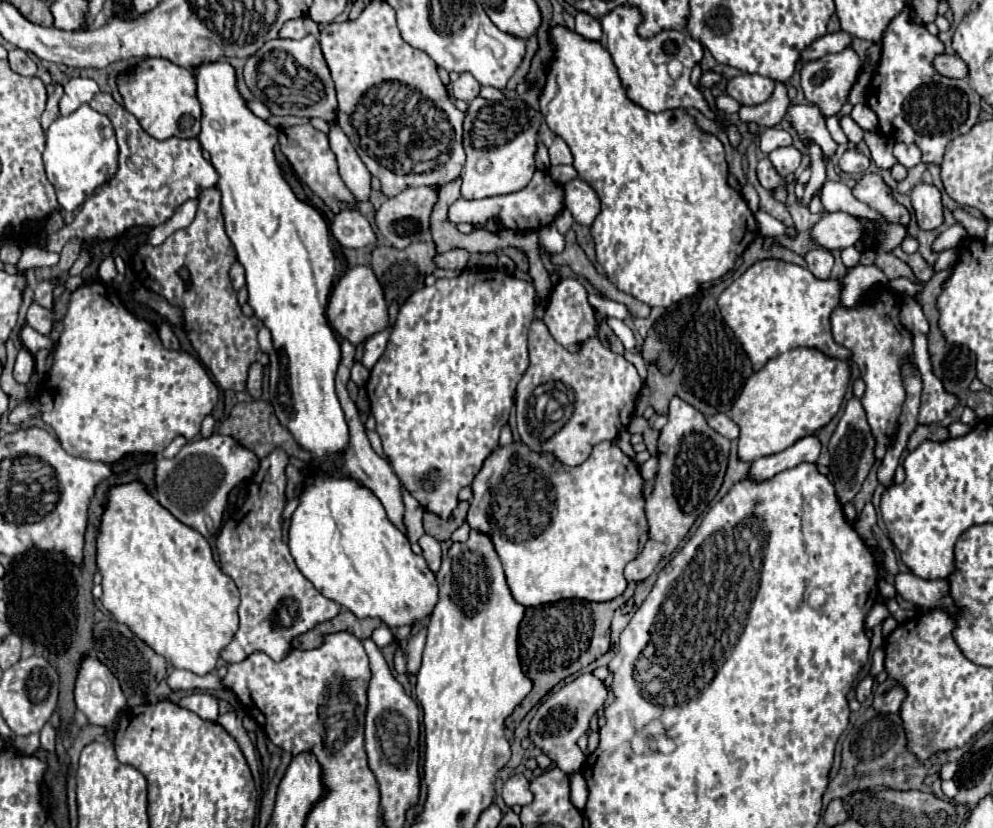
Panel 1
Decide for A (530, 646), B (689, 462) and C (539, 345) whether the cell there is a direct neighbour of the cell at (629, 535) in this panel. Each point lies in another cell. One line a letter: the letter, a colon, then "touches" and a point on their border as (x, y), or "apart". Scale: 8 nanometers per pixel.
A: touches (581, 599)
B: touches (645, 516)
C: touches (558, 458)

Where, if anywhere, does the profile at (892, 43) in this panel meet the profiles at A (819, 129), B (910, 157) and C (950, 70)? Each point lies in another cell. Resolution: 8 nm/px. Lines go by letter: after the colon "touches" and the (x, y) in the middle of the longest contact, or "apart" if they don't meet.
A: apart
B: touches (912, 143)
C: touches (932, 62)

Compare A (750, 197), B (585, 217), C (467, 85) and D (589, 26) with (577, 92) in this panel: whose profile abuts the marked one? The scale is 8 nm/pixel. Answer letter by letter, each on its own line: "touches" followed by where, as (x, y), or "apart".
A: touches (746, 203)
B: touches (596, 195)
C: apart
D: touches (585, 37)

